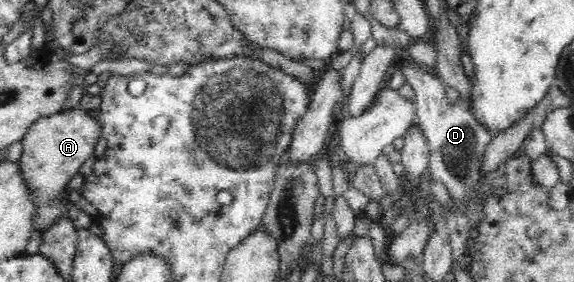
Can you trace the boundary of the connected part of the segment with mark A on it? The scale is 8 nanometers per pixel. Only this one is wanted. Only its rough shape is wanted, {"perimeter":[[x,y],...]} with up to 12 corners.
{"perimeter":[[82,108],[24,135],[20,174],[43,233],[68,215],[68,182],[101,136]]}

